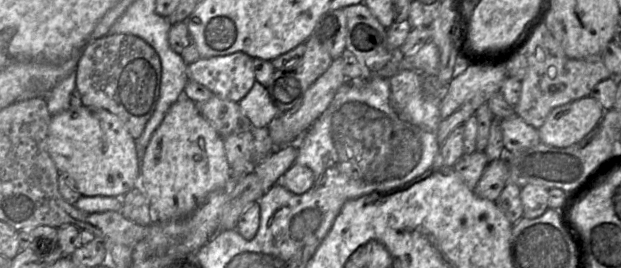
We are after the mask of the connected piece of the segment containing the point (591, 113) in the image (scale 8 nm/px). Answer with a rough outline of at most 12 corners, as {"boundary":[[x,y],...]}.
{"boundary":[[590,96],[558,106],[538,129],[540,141],[569,147],[604,113]]}

